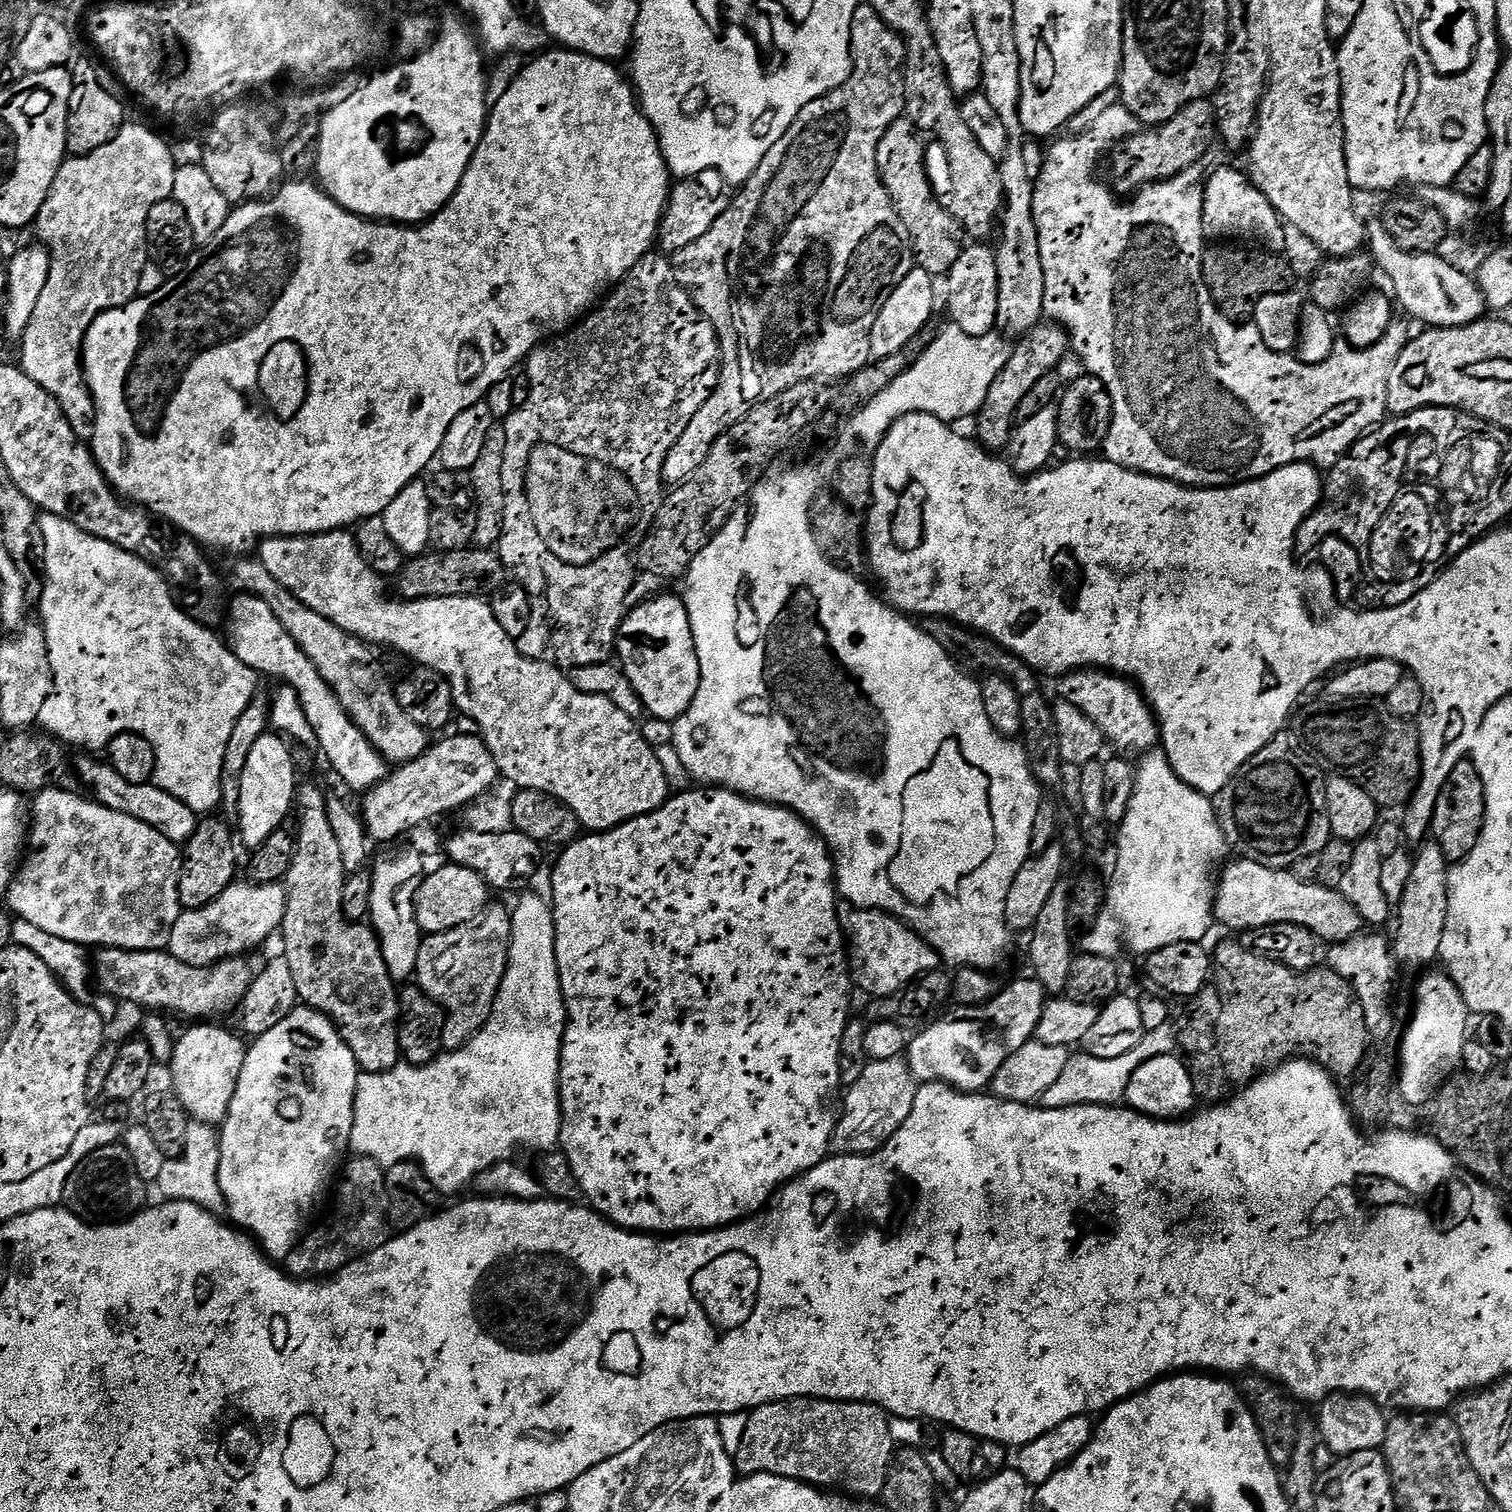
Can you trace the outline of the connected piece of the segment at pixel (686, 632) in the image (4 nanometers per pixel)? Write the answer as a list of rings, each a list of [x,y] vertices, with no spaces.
[[[679,595],[660,596],[634,608],[627,613],[616,637],[615,655],[619,667],[630,686],[634,686],[651,719],[675,722],[690,710],[700,685],[698,654],[688,608]]]

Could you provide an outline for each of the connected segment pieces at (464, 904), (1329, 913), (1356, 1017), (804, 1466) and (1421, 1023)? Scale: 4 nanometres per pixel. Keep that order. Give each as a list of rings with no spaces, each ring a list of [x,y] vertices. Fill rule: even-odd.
[[[451,862],[445,865],[445,868],[440,868],[437,872],[429,871],[418,884],[416,921],[424,934],[453,932],[456,928],[471,925],[481,919],[482,913],[490,904],[490,889],[481,876],[474,874],[474,870],[466,870]]]
[[[1252,858],[1237,861],[1218,876],[1214,916],[1219,923],[1221,920],[1226,927],[1239,930],[1265,928],[1271,924],[1297,924],[1327,942],[1352,940],[1361,935],[1362,928],[1353,907],[1339,890],[1324,888],[1319,882],[1307,884],[1294,878],[1291,871],[1267,868]]]
[[[1228,940],[1214,948],[1214,988],[1220,991],[1220,1013],[1214,1016],[1216,1041],[1222,1054],[1229,1081],[1236,1086],[1247,1086],[1253,1080],[1297,1058],[1307,1058],[1325,1068],[1334,1078],[1355,1077],[1360,1064],[1370,1049],[1370,1033],[1366,1014],[1358,994],[1331,968],[1316,966],[1311,970],[1289,968],[1265,956],[1257,956],[1243,943]]]
[[[801,1398],[764,1404],[760,1408],[751,1409],[746,1426],[746,1438],[742,1438],[742,1446],[738,1446],[738,1454],[734,1457],[734,1468],[741,1477],[770,1474],[813,1486],[844,1484],[843,1491],[849,1497],[875,1496],[876,1498],[886,1486],[887,1474],[894,1455],[891,1422],[893,1423],[889,1413],[879,1408],[877,1404],[860,1404],[856,1400]]]
[[[1429,971],[1416,988],[1416,1005],[1412,1021],[1400,1040],[1398,1058],[1398,1096],[1412,1108],[1431,1105],[1447,1080],[1453,1079],[1461,1067],[1462,1046],[1470,1036],[1470,1013],[1458,986],[1443,971]],[[1457,1068],[1457,1072],[1456,1072]]]

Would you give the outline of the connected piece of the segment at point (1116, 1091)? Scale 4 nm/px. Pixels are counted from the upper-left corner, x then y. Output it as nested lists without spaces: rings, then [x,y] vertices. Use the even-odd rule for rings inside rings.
[[[1171,1023],[1158,1026],[1158,1030],[1145,1032],[1139,1046],[1130,1054],[1122,1058],[1094,1058],[1087,1054],[1073,1055],[1068,1062],[1066,1078],[1061,1080],[1058,1090],[1053,1090],[1042,1097],[1043,1107],[1046,1108],[1073,1108],[1079,1104],[1115,1105],[1124,1100],[1124,1091],[1130,1086],[1130,1078],[1134,1078],[1134,1070],[1142,1066],[1142,1062],[1150,1062],[1150,1058],[1170,1056],[1177,1051],[1176,1029]]]

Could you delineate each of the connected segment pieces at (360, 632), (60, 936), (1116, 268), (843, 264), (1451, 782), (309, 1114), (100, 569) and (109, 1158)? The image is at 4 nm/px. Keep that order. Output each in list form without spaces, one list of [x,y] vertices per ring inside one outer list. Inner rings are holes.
[[[348,530],[324,532],[320,536],[269,538],[263,541],[259,547],[258,559],[266,566],[266,570],[270,570],[271,576],[278,578],[278,582],[282,582],[282,586],[286,586],[286,590],[290,594],[294,594],[294,598],[298,598],[298,602],[310,606],[310,610],[314,610],[314,614],[322,614],[322,618],[334,622],[334,626],[338,626],[346,634],[357,636],[369,646],[377,644],[380,648],[393,648],[394,651],[401,652],[402,655],[409,656],[412,660],[417,660],[420,663],[417,665],[436,672],[439,676],[445,676],[452,688],[457,709],[461,713],[464,711],[480,727],[479,735],[494,758],[497,773],[503,779],[505,776],[510,783],[517,784],[517,789],[536,791],[560,801],[577,815],[581,825],[589,833],[609,832],[612,828],[627,823],[628,820],[637,820],[639,816],[649,816],[651,812],[656,812],[669,800],[670,789],[666,774],[662,770],[662,762],[658,762],[656,749],[651,748],[646,742],[641,725],[626,714],[622,714],[622,710],[618,710],[618,706],[614,706],[614,702],[610,702],[605,696],[594,696],[577,690],[571,679],[561,669],[553,667],[552,664],[545,664],[542,660],[532,660],[528,656],[524,656],[520,652],[517,641],[510,639],[506,630],[502,630],[502,626],[498,626],[492,613],[491,603],[487,599],[478,596],[431,596],[425,600],[402,600],[399,598],[391,600],[387,590],[384,589],[385,577],[379,576],[362,558],[356,545],[355,535]]]
[[[49,786],[35,793],[30,804],[30,835],[26,841],[26,855],[16,869],[16,877],[8,888],[7,907],[19,919],[33,923],[38,929],[50,934],[55,940],[65,940],[68,943],[89,946],[100,944],[104,948],[124,948],[127,952],[151,952],[160,950],[167,945],[168,936],[172,932],[174,922],[178,922],[182,911],[180,903],[180,866],[182,863],[181,849],[170,838],[158,834],[154,826],[146,826],[146,822],[138,822],[138,818],[130,818],[130,814],[118,814],[106,806],[96,803],[95,799],[83,800],[76,792],[63,792],[57,786]]]
[[[1122,102],[1111,104],[1087,128],[1079,133],[1076,140],[1057,139],[1052,148],[1052,160],[1044,164],[1034,183],[1034,222],[1038,226],[1038,246],[1042,254],[1042,274],[1046,282],[1044,314],[1049,321],[1063,326],[1073,353],[1088,356],[1087,371],[1104,383],[1112,403],[1112,421],[1104,439],[1103,459],[1131,472],[1143,472],[1145,476],[1157,476],[1172,480],[1185,488],[1228,488],[1232,484],[1245,484],[1248,480],[1260,480],[1274,470],[1291,464],[1313,463],[1321,470],[1331,469],[1341,456],[1347,456],[1352,448],[1377,426],[1385,423],[1388,411],[1388,379],[1391,367],[1400,356],[1406,343],[1406,335],[1398,326],[1389,328],[1380,342],[1367,350],[1353,348],[1347,342],[1336,345],[1336,351],[1326,362],[1304,364],[1292,354],[1275,353],[1262,342],[1256,325],[1247,322],[1239,328],[1232,320],[1227,320],[1219,312],[1217,301],[1212,299],[1212,291],[1204,281],[1204,253],[1206,237],[1203,232],[1203,192],[1204,189],[1192,174],[1175,176],[1172,180],[1162,180],[1158,184],[1148,184],[1131,197],[1129,204],[1119,204],[1113,189],[1107,183],[1096,181],[1096,163],[1103,152],[1111,153],[1121,142],[1127,142],[1137,135],[1137,118]]]
[[[866,2],[860,3],[854,10],[852,19],[852,29],[850,30],[852,39],[852,73],[842,86],[838,86],[834,91],[828,92],[822,98],[810,102],[794,118],[790,130],[774,142],[774,146],[762,158],[762,162],[756,165],[752,171],[752,176],[739,189],[740,192],[721,212],[718,222],[698,238],[686,250],[675,253],[671,257],[672,273],[676,276],[681,288],[685,288],[692,301],[699,308],[701,316],[708,319],[716,328],[716,336],[720,340],[720,354],[722,363],[720,365],[720,381],[712,391],[712,396],[690,418],[690,426],[674,442],[670,454],[664,463],[664,482],[665,485],[675,486],[684,484],[692,477],[706,462],[710,450],[730,426],[734,426],[742,418],[746,418],[748,411],[759,404],[761,400],[774,398],[774,394],[782,394],[782,390],[790,390],[790,386],[798,386],[798,382],[807,380],[816,380],[820,375],[840,376],[847,378],[853,376],[859,368],[865,368],[872,360],[872,351],[870,350],[870,330],[874,330],[874,322],[878,322],[878,314],[882,306],[886,306],[886,298],[898,290],[902,278],[910,274],[914,267],[914,257],[912,255],[912,243],[910,234],[906,226],[902,226],[902,218],[894,210],[892,200],[888,196],[888,191],[884,189],[884,183],[880,181],[880,171],[878,170],[878,142],[882,142],[882,134],[895,121],[905,115],[904,103],[906,94],[904,86],[906,83],[906,57],[904,55],[904,42],[899,32],[893,32],[887,24],[883,24],[878,18],[878,14]]]
[[[1465,758],[1450,770],[1450,778],[1446,778],[1446,786],[1442,786],[1442,794],[1438,794],[1438,802],[1434,806],[1431,839],[1442,850],[1449,865],[1455,866],[1466,859],[1470,850],[1478,842],[1484,825],[1486,814],[1486,790],[1482,786],[1482,778],[1472,765],[1471,759]]]
[[[307,1006],[295,1007],[268,1033],[255,1037],[253,1044],[256,1045],[248,1048],[228,1117],[218,1132],[218,1182],[227,1215],[232,1215],[231,1223],[255,1237],[273,1261],[284,1262],[296,1251],[316,1208],[316,1199],[327,1190],[332,1175],[337,1175],[345,1159],[344,1151],[349,1151],[356,1087],[362,1069],[332,1021]]]
[[[49,512],[43,513],[40,517],[40,525],[42,526],[42,538],[46,542],[46,562],[44,563],[44,571],[42,573],[42,579],[44,581],[44,591],[38,601],[38,607],[44,617],[42,617],[42,623],[44,625],[44,633],[46,634],[46,646],[48,647],[48,657],[50,658],[50,670],[52,671],[52,693],[50,698],[46,698],[46,706],[42,706],[42,714],[40,715],[38,724],[49,737],[55,738],[61,745],[69,746],[73,744],[76,748],[92,748],[95,744],[100,746],[107,746],[107,744],[113,740],[118,734],[123,732],[133,732],[138,734],[142,738],[146,738],[146,742],[150,742],[150,746],[154,746],[154,754],[156,755],[156,774],[154,782],[166,794],[172,794],[174,798],[178,798],[190,808],[190,810],[197,814],[212,814],[220,808],[220,779],[222,778],[222,762],[226,758],[226,746],[230,746],[230,734],[234,734],[234,726],[238,726],[238,718],[242,718],[242,714],[251,706],[252,701],[257,699],[258,692],[256,692],[256,680],[258,681],[258,674],[250,666],[246,666],[236,656],[236,653],[232,651],[231,647],[227,643],[224,644],[216,637],[217,633],[211,628],[204,628],[197,620],[193,620],[191,615],[187,611],[184,612],[176,605],[176,600],[173,589],[170,587],[169,581],[166,579],[161,569],[153,566],[145,557],[138,556],[134,552],[127,552],[122,550],[118,546],[114,546],[110,542],[102,542],[102,538],[94,538],[90,534],[86,534],[82,530],[78,530],[78,526],[74,526],[74,522],[70,522],[66,518],[58,518],[54,514]]]
[[[117,1142],[98,1150],[88,1157],[83,1164],[77,1166],[64,1187],[62,1204],[79,1220],[86,1220],[89,1224],[118,1224],[132,1219],[137,1212],[144,1211],[149,1203],[148,1192],[150,1192],[149,1185],[145,1184],[138,1174],[138,1170],[134,1170],[134,1162],[130,1162],[130,1154],[124,1149],[123,1143]]]

